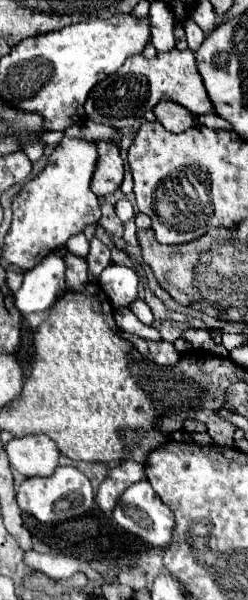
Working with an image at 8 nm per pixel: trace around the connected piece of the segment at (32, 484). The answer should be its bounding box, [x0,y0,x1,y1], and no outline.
[16,466,92,522]

